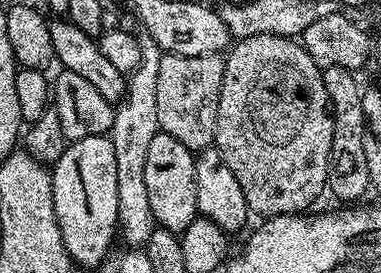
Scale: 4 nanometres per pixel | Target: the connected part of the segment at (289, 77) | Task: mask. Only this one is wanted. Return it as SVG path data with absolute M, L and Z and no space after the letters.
M261 35L260 37L248 37L239 39L229 48L225 56L224 81L220 85L220 105L216 117L216 137L213 146L217 147L220 157L232 169L236 181L240 181L240 189L244 189L244 201L250 206L251 212L258 217L269 217L271 215L301 215L309 212L310 207L322 191L327 190L330 177L330 150L332 149L332 137L334 136L334 116L330 113L330 98L326 96L324 81L322 80L322 68L308 57L308 53L302 48L297 38L284 35Z

